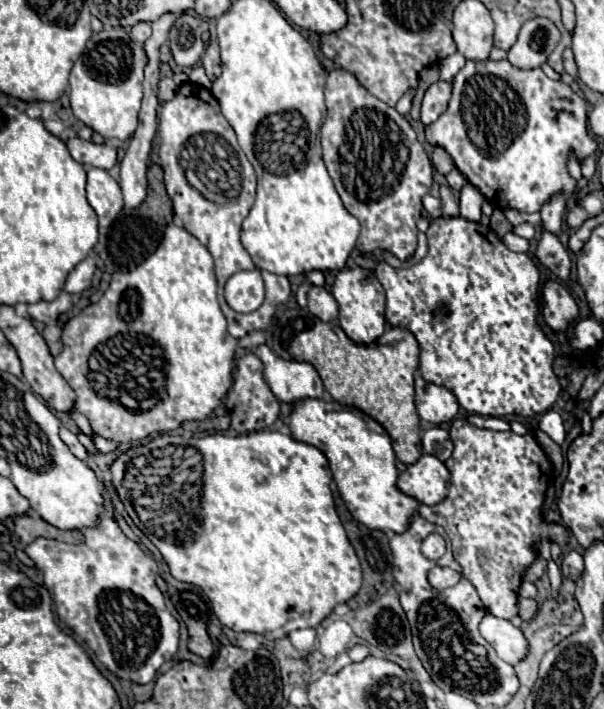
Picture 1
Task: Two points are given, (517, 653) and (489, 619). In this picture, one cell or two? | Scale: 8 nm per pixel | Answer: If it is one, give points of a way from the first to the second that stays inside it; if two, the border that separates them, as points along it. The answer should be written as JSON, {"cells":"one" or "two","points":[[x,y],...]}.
{"cells":"one","points":[[518,652]]}

